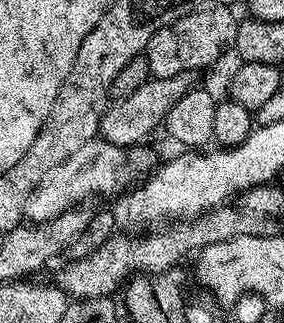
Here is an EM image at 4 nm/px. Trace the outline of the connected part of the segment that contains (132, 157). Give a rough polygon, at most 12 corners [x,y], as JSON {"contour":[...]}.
{"contour":[[83,143],[31,191],[38,225],[136,186],[152,151]]}

